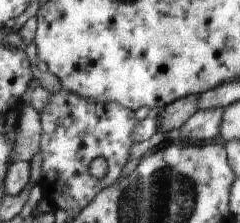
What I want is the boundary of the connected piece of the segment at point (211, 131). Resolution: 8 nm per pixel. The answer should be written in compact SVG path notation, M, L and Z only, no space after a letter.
M222 108L195 111L180 128L179 141L194 143L215 140L215 136L219 134L222 114Z

